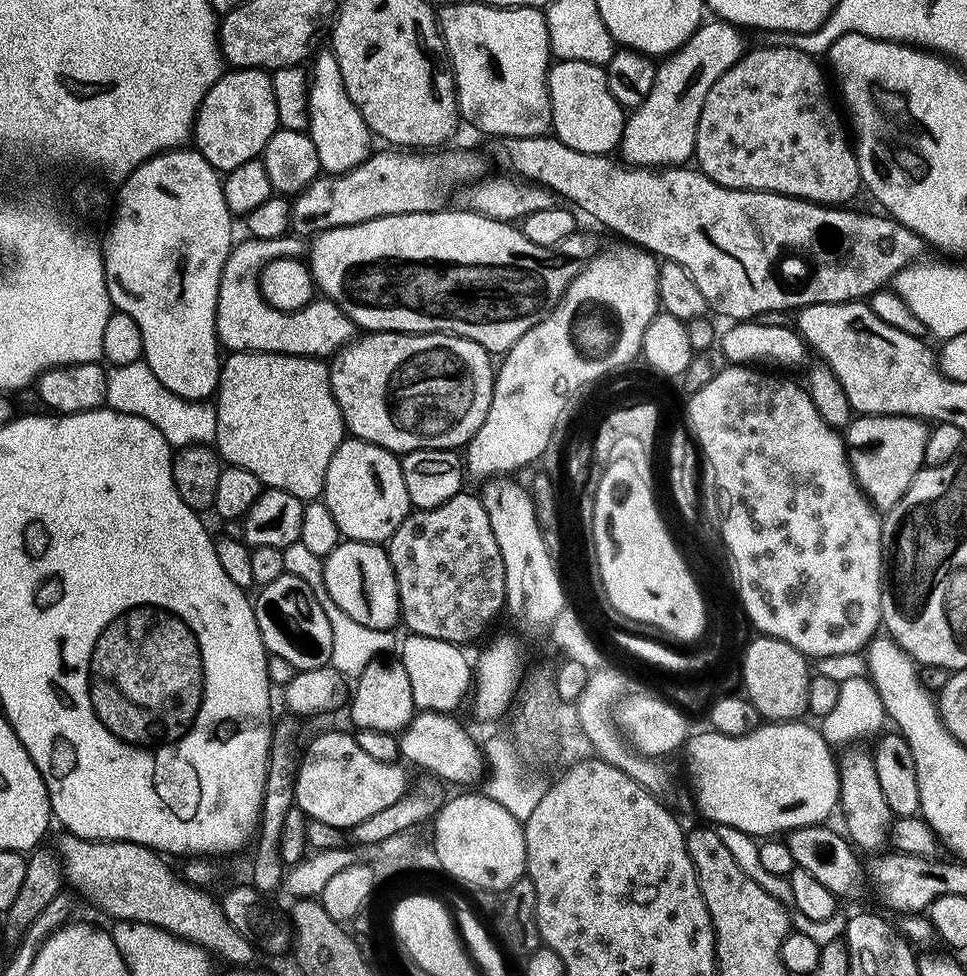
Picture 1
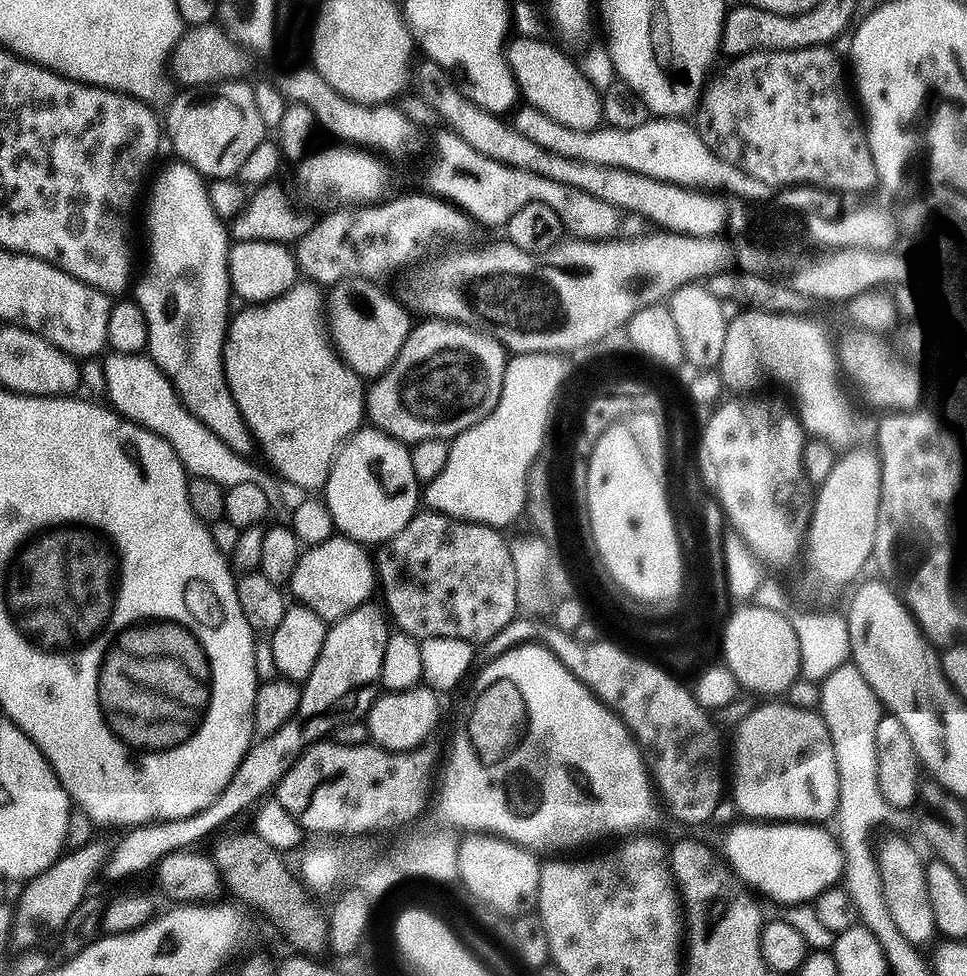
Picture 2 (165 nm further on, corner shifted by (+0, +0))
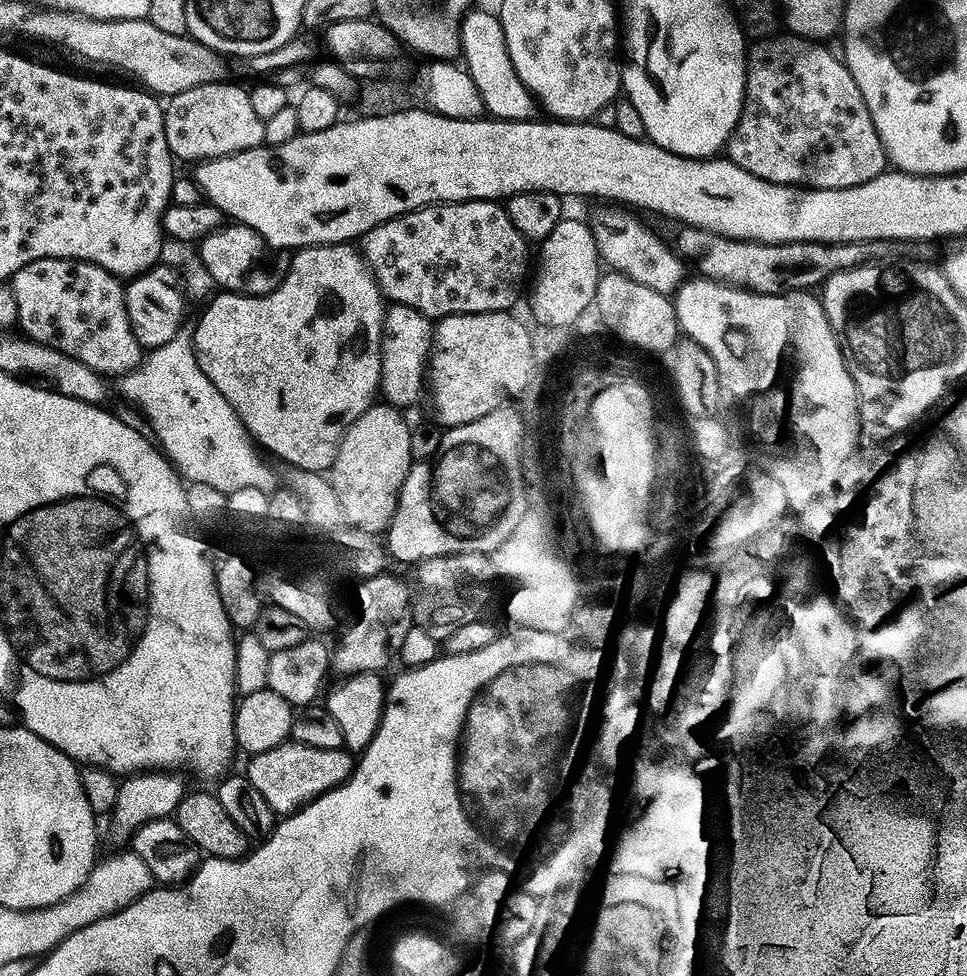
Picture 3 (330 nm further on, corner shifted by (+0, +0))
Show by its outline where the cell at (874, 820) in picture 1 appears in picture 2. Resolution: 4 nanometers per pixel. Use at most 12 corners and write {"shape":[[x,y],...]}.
{"shape":[[908,840],[879,841],[890,918],[911,944],[937,935],[925,861]]}

